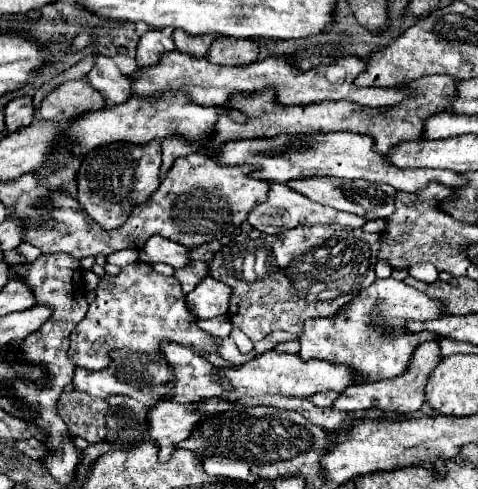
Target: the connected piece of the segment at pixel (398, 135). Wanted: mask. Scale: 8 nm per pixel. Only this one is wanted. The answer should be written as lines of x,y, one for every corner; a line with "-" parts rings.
424,76
414,80
408,86
402,86
410,92
406,100
390,108
364,108
352,102
320,102
312,106
280,106
274,100
272,90
256,92
252,96
242,96
240,100
232,100
228,104
230,110
240,110
248,116
244,124
236,124
228,116
220,116
216,124
216,132
212,134
212,142
222,144
224,140
238,140
238,138
274,138
280,134
318,134
318,132
356,132
366,134
376,140
374,148
380,154
388,154
390,148
402,142
420,140
424,134
426,118
452,110
452,98
456,96
456,80
452,76

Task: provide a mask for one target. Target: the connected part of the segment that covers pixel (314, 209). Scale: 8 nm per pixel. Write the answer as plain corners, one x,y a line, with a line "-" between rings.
272,182
270,188
272,188
272,192
268,194
268,200
264,204
260,204
260,208
254,208
248,216
250,226
264,232
264,234
282,234
282,232
294,228
296,224
340,224
340,226
350,226
350,228
360,228
366,224
364,216
348,214
348,212
336,210
336,208
312,202
310,198
302,196
300,192
294,192
286,184

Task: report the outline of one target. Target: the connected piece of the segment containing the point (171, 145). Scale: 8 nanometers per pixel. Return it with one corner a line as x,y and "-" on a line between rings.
168,138
162,144
162,166
160,166
160,180
166,178
166,172
170,170
170,166
174,164
176,158
186,156
188,152
202,152
202,146
196,144
184,144
184,140
180,138

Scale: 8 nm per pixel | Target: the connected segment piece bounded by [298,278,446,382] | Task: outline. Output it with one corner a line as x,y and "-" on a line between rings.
376,280
354,300
350,300
350,304
346,304
336,316
306,320
304,332
300,336
298,356
302,360
318,358
348,364
358,372
358,376
366,378
366,382
396,378
406,372
416,346
424,344
426,340
440,340
436,332
410,332
406,324
410,320
426,322
440,318
444,308
446,304
442,300
430,298
420,290
406,286
402,280

